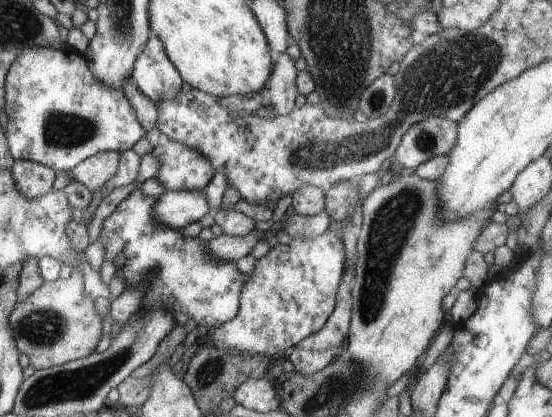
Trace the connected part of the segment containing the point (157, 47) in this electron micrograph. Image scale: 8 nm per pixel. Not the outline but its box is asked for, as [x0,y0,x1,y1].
[131,35,183,103]

